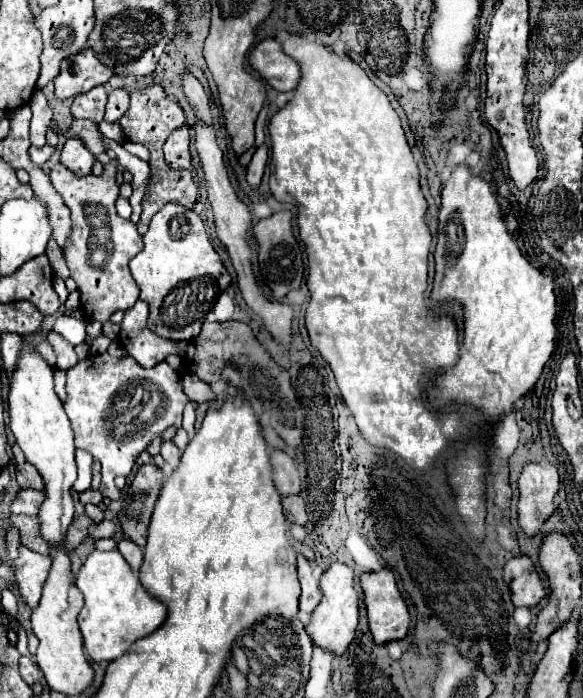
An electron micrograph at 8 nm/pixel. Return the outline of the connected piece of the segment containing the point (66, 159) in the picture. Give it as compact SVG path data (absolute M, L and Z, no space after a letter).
M68 138L64 142L62 154L60 154L60 164L64 168L74 172L76 176L88 176L92 162L94 162L94 156L88 152L88 148L82 144L82 140Z

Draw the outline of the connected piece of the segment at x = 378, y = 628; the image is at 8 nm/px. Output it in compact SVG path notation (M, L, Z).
M382 568L378 572L368 572L368 574L360 574L360 586L364 592L364 604L366 604L366 612L368 612L368 628L372 632L372 638L376 644L386 644L390 640L398 640L404 638L408 634L408 626L410 626L410 614L408 608L396 588L396 578L392 574L390 568Z

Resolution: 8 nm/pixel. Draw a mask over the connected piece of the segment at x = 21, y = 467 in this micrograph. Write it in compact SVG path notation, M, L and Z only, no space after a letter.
M16 444L12 448L12 454L14 454L14 462L16 462L16 480L18 480L20 488L42 490L42 480L40 480L38 472L32 468L32 464L28 464L24 460L24 454L20 452L20 448Z

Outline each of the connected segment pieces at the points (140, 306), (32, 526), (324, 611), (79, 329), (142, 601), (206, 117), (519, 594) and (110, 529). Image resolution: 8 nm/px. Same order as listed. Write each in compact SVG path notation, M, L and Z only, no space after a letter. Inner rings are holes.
M138 300L130 310L124 312L124 320L120 324L118 340L124 346L124 350L144 368L152 368L158 362L162 362L168 354L182 354L186 352L186 342L170 342L146 326L148 318L148 304L144 300Z
M10 516L12 526L20 532L20 540L24 546L28 546L30 550L38 552L38 554L48 554L50 546L40 540L40 532L38 532L38 518L36 516Z
M340 562L332 564L320 578L320 592L322 592L322 600L312 612L304 630L308 632L308 636L316 646L340 656L350 646L358 626L358 588L354 586L352 568Z
M60 316L56 320L56 324L52 326L52 330L56 334L60 334L62 338L66 338L74 346L80 344L80 342L84 342L84 336L86 336L84 320L76 320L76 318L68 318L68 316Z
M94 550L82 564L76 578L76 586L84 594L84 608L80 610L78 624L84 636L84 648L94 662L102 664L120 658L132 642L152 634L164 622L164 604L152 598L138 582L138 574L130 570L118 550Z
M186 72L182 76L182 90L190 102L190 106L194 108L194 114L204 120L204 124L210 124L212 126L212 114L210 114L210 104L208 104L208 96L202 88L202 84L190 74Z
M516 556L506 562L504 582L510 588L514 606L534 608L546 596L546 586L538 578L536 566L528 556Z
M104 520L102 524L94 524L94 526L88 526L88 534L92 536L92 538L110 538L112 534L114 534L114 530L116 530L116 526L112 524L112 522L108 522L108 520Z

